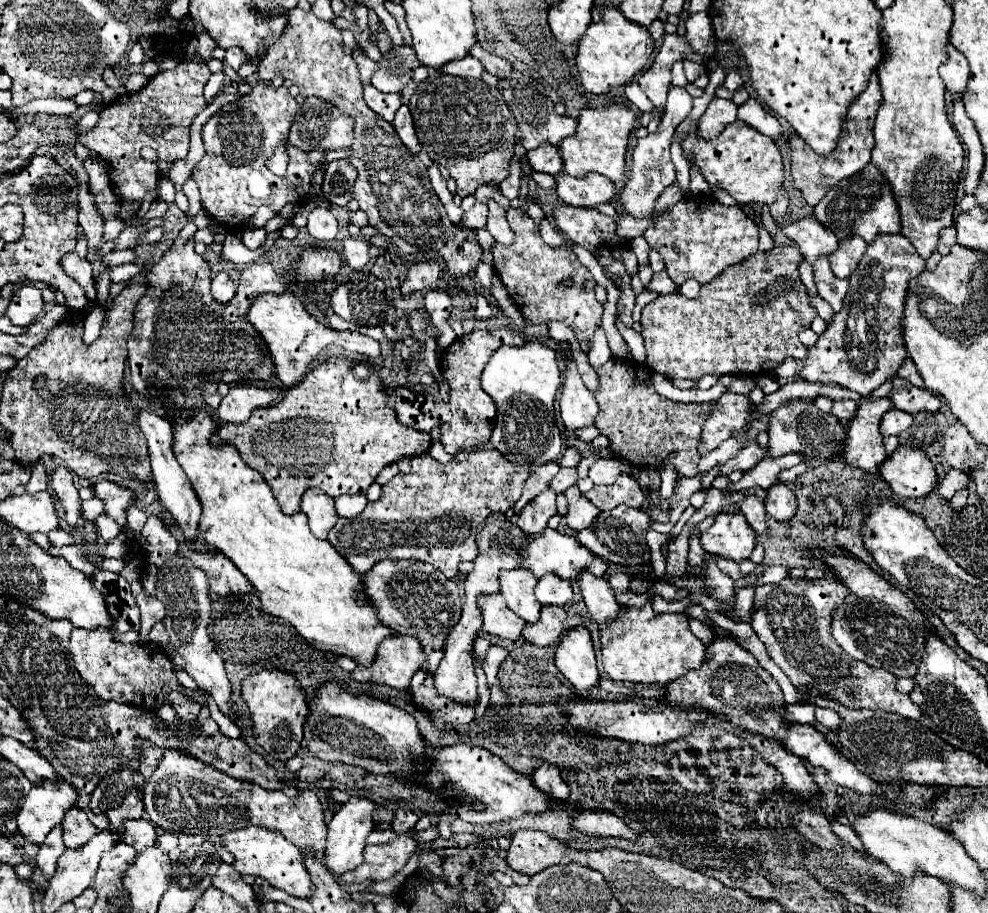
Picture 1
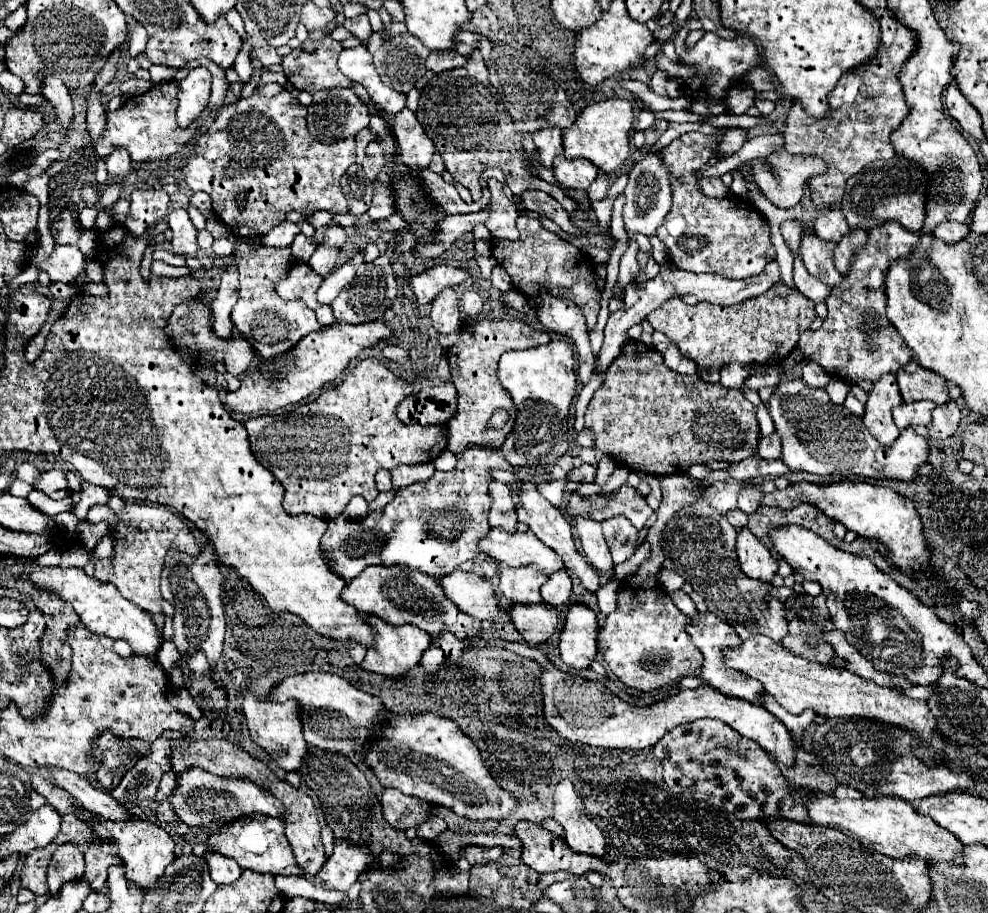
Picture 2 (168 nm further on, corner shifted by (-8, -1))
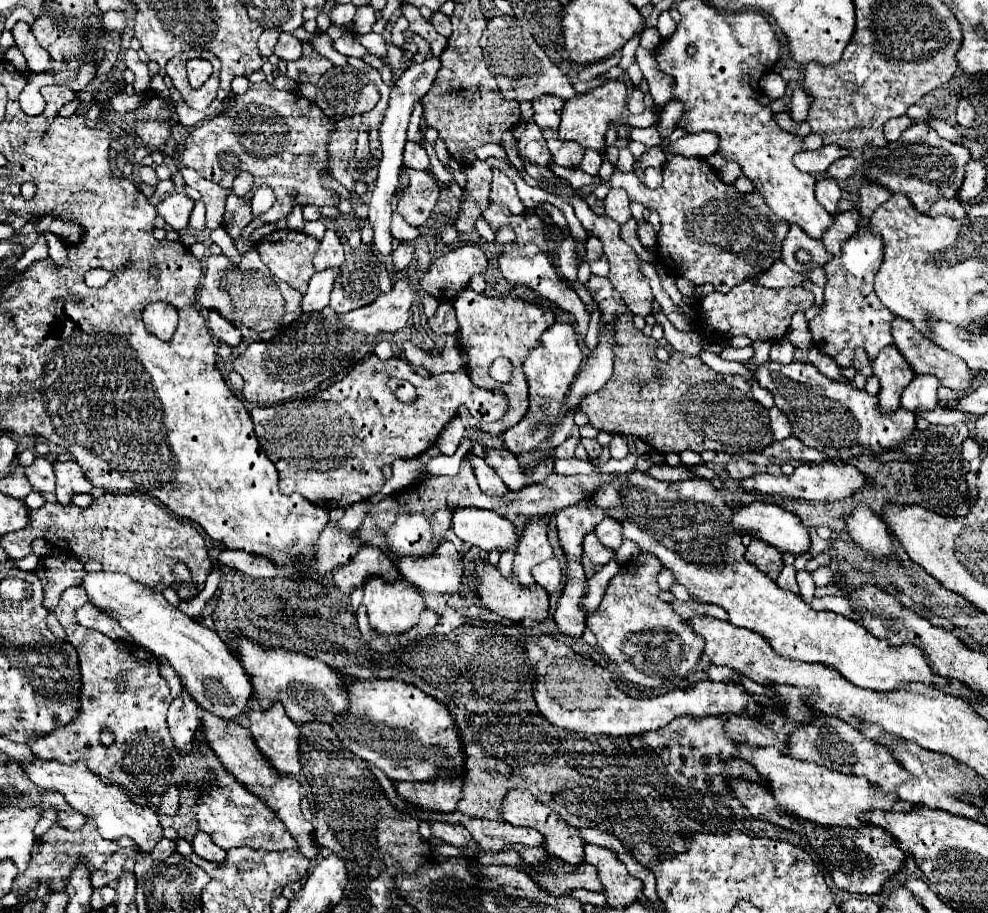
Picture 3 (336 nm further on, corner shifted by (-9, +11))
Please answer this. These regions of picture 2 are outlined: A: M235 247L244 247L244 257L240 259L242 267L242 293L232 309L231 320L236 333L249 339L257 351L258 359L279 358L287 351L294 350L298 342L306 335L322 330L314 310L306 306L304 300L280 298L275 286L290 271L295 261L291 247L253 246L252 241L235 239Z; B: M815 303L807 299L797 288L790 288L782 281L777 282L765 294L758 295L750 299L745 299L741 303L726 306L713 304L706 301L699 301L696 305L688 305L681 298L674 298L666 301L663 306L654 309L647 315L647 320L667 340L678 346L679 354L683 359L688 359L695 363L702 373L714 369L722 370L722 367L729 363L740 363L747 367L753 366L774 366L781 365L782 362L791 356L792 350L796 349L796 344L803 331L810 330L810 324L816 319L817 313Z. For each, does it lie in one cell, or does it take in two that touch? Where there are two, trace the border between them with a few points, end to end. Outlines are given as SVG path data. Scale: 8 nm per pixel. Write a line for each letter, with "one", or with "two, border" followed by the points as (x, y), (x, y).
A: one
B: one

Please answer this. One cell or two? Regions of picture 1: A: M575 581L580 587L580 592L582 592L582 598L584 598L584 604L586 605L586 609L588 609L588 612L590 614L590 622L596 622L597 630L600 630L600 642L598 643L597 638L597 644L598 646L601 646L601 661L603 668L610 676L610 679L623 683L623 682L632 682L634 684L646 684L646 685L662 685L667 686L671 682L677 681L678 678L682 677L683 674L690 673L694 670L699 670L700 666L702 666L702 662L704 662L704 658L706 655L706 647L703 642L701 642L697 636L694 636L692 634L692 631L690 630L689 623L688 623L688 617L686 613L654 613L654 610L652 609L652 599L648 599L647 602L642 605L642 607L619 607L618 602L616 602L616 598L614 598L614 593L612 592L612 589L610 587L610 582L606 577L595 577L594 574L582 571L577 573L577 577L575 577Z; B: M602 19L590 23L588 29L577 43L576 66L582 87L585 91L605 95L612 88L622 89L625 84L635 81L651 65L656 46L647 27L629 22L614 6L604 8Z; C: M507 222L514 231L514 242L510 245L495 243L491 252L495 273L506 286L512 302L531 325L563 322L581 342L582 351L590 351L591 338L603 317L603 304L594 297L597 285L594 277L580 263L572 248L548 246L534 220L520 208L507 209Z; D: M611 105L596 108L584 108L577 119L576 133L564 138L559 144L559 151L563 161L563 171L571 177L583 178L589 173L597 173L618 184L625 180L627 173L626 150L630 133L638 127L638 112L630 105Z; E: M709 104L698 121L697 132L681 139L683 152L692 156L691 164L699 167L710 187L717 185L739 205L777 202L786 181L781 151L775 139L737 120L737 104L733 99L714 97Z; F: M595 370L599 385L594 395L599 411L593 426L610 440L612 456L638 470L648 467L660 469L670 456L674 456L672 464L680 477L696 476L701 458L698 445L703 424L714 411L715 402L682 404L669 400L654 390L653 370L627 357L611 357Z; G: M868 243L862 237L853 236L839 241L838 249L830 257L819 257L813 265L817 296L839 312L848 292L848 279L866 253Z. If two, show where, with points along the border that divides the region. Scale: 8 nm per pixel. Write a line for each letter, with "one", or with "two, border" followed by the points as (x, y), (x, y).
A: two, border (620, 607), (612, 620), (597, 626)
B: one
C: one
D: one
E: two, border (736, 121), (730, 123), (714, 137), (703, 138), (697, 132)
F: one
G: two, border (828, 257), (828, 265), (831, 271), (836, 276), (846, 279)

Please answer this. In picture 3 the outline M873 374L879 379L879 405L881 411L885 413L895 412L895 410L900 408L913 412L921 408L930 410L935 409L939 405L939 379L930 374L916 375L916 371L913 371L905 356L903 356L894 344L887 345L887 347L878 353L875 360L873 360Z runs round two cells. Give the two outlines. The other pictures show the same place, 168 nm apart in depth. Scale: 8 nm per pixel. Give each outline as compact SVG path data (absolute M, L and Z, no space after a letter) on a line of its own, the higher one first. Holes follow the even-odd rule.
M887 345L873 360L873 374L880 384L878 393L881 411L895 412L901 408L901 394L916 376L905 356L897 346Z
M916 375L901 394L901 408L913 412L921 408L935 409L939 405L939 386L939 379L933 375Z

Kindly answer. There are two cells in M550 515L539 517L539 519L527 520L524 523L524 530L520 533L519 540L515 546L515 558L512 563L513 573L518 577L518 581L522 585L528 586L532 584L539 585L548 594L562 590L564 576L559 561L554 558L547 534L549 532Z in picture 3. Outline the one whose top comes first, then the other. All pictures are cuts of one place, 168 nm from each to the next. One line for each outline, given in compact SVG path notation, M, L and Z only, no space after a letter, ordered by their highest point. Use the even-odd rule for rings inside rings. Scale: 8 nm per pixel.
M550 515L539 519L527 520L515 546L515 558L512 563L513 573L522 585L535 584L531 576L531 568L538 563L554 558L547 534L549 532Z
M556 558L534 565L531 568L531 576L535 584L547 591L548 594L555 593L563 588L563 571Z

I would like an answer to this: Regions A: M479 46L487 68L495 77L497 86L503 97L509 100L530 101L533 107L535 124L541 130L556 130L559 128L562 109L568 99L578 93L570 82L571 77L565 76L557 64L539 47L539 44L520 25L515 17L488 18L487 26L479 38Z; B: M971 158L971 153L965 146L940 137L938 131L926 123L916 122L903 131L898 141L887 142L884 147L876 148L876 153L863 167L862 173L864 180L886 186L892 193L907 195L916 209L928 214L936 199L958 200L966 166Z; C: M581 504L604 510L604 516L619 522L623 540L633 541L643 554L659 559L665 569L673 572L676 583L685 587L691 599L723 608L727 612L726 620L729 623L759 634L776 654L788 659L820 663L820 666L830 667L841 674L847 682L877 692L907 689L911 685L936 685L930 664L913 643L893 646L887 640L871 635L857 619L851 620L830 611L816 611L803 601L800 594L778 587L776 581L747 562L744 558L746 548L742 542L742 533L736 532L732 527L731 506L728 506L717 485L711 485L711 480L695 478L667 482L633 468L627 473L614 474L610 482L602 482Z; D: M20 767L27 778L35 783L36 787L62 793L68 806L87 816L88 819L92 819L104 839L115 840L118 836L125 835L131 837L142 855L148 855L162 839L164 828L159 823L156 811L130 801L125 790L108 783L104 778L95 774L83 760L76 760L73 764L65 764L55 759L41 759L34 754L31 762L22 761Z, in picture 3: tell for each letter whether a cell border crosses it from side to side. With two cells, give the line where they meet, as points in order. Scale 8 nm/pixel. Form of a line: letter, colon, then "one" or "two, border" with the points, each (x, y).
A: two, border (531, 101), (543, 94), (557, 94), (565, 101)
B: one
C: one
D: one

